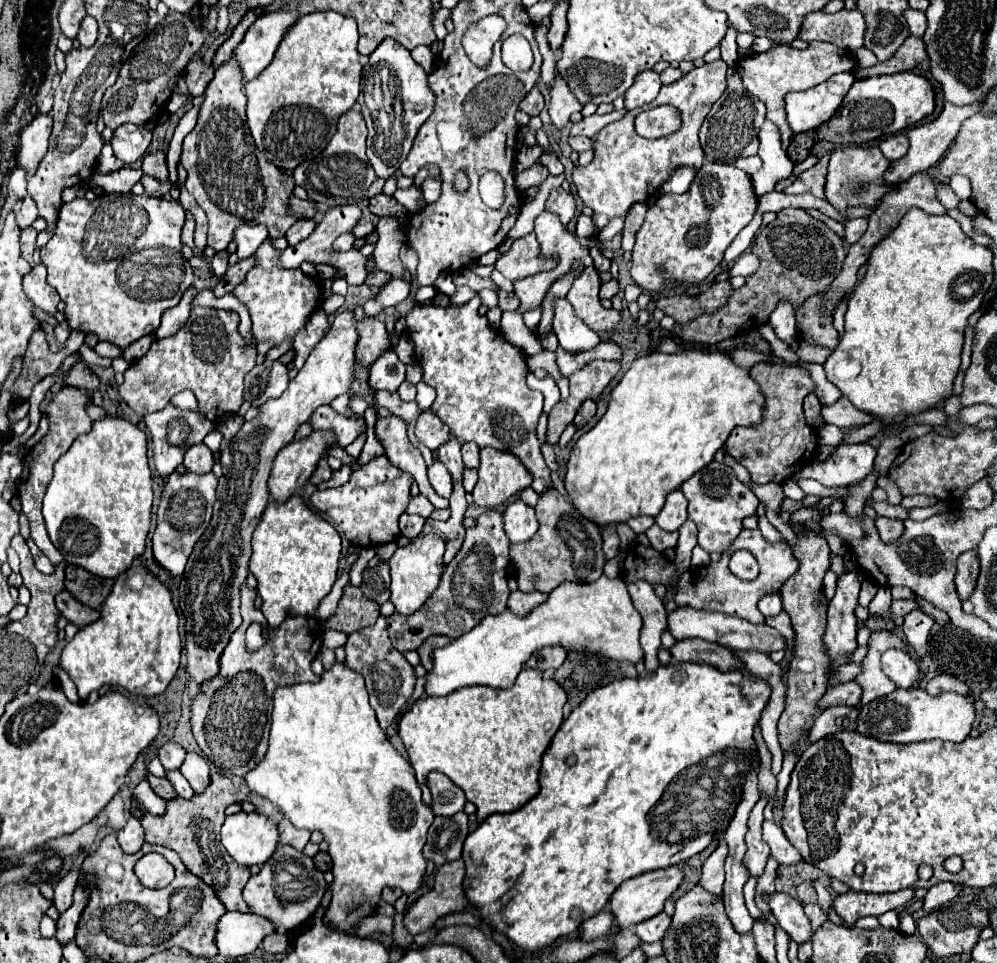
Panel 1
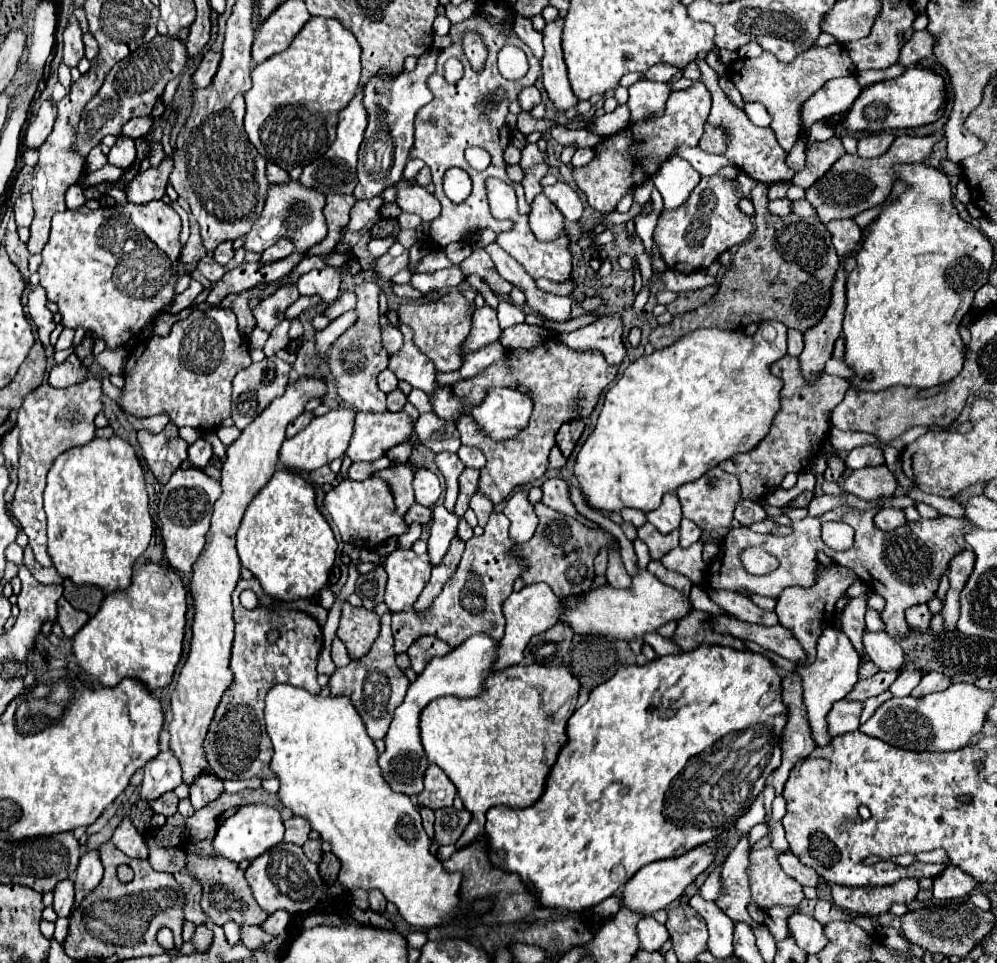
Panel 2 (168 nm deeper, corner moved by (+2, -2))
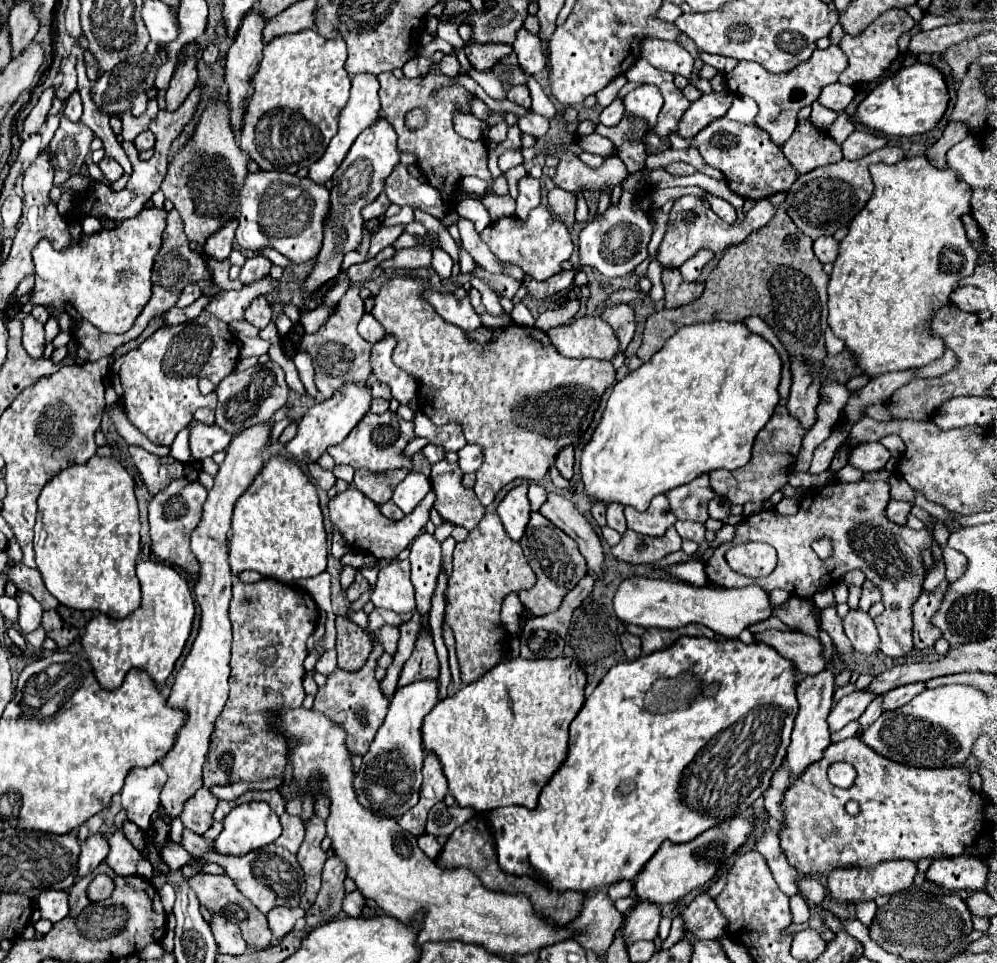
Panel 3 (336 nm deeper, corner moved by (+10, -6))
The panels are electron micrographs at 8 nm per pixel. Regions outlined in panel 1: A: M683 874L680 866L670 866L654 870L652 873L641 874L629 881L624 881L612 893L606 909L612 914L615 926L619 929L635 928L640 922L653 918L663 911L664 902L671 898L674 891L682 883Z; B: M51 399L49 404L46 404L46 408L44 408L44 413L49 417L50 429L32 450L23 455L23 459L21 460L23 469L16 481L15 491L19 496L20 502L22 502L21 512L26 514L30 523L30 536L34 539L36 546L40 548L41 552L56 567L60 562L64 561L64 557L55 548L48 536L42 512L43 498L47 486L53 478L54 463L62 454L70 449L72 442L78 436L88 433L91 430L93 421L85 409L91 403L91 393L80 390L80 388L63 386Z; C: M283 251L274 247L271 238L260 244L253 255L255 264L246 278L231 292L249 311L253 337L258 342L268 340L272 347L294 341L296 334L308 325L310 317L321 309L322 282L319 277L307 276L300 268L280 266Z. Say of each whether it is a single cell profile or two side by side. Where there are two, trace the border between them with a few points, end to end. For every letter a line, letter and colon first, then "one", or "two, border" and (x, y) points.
A: one
B: one
C: one

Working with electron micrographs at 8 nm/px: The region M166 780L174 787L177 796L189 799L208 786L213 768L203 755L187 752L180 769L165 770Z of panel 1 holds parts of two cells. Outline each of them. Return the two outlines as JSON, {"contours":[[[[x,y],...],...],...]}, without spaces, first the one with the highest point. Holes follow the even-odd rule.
{"contours":[[[[187,752],[180,772],[185,776],[195,793],[203,791],[208,786],[213,768],[203,755],[197,752]]],[[[179,769],[165,770],[165,772],[166,780],[169,780],[170,784],[172,784],[177,796],[189,799],[194,795],[195,791],[192,786],[190,786],[190,783],[188,783],[185,776],[181,774]]]]}

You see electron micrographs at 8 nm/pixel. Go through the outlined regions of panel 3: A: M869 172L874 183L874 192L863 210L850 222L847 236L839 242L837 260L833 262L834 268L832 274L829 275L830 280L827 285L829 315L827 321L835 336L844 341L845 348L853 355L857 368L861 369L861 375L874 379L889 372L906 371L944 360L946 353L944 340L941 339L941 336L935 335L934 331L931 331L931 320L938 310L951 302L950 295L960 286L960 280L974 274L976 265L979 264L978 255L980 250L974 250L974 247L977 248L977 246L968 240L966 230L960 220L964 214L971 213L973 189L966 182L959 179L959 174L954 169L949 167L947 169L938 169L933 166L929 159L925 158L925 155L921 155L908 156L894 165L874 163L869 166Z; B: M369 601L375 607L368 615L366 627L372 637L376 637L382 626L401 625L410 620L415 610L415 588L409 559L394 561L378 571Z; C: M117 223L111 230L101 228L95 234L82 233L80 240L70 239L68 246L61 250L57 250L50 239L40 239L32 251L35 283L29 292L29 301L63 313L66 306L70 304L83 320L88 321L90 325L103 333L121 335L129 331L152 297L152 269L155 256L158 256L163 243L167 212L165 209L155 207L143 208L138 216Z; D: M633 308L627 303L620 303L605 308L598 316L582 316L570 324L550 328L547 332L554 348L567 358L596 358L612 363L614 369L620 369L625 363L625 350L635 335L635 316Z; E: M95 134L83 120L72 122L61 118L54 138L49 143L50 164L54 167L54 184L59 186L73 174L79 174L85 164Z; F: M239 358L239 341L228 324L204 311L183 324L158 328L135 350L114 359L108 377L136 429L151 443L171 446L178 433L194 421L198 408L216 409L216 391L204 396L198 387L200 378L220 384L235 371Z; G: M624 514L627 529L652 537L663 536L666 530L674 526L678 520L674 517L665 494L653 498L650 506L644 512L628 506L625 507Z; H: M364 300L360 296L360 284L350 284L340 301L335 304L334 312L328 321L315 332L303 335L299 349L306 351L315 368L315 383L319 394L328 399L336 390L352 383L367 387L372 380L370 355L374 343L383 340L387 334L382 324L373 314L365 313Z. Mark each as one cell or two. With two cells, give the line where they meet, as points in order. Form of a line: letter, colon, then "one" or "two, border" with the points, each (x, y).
A: one
B: two, border (375, 608), (382, 607), (400, 614), (411, 613)
C: one
D: two, border (598, 317), (603, 319), (613, 330), (618, 343), (617, 352), (608, 360)
E: one
F: one
G: one
H: two, border (365, 313), (357, 323), (356, 328), (372, 344)

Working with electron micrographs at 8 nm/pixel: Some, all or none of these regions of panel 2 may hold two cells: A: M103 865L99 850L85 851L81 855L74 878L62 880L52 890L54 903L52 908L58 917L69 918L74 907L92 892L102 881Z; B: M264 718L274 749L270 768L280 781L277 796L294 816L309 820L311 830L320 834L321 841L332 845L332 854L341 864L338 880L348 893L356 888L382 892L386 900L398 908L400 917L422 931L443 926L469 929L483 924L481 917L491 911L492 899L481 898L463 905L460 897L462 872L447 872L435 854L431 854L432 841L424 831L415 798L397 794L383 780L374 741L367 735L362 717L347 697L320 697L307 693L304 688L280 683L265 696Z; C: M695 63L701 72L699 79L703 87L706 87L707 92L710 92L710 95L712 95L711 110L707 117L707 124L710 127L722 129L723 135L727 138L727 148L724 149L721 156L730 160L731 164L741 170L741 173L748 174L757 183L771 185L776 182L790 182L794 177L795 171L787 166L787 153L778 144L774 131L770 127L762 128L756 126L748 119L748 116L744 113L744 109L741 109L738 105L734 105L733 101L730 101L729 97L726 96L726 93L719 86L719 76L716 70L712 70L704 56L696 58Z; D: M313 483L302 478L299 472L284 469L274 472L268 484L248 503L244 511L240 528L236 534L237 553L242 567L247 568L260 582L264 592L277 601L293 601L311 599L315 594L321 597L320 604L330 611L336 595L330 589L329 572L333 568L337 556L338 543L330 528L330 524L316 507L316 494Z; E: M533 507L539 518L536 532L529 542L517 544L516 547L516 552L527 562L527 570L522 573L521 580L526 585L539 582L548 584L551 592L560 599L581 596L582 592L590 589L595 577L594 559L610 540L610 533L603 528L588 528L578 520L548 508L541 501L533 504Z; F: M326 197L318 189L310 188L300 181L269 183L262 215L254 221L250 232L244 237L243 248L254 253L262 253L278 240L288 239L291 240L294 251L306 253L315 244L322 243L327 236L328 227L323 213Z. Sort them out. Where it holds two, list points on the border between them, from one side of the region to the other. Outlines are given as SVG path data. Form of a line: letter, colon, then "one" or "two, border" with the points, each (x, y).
A: two, border (74, 878), (74, 892), (75, 906)
B: one
C: one
D: one
E: one
F: one

